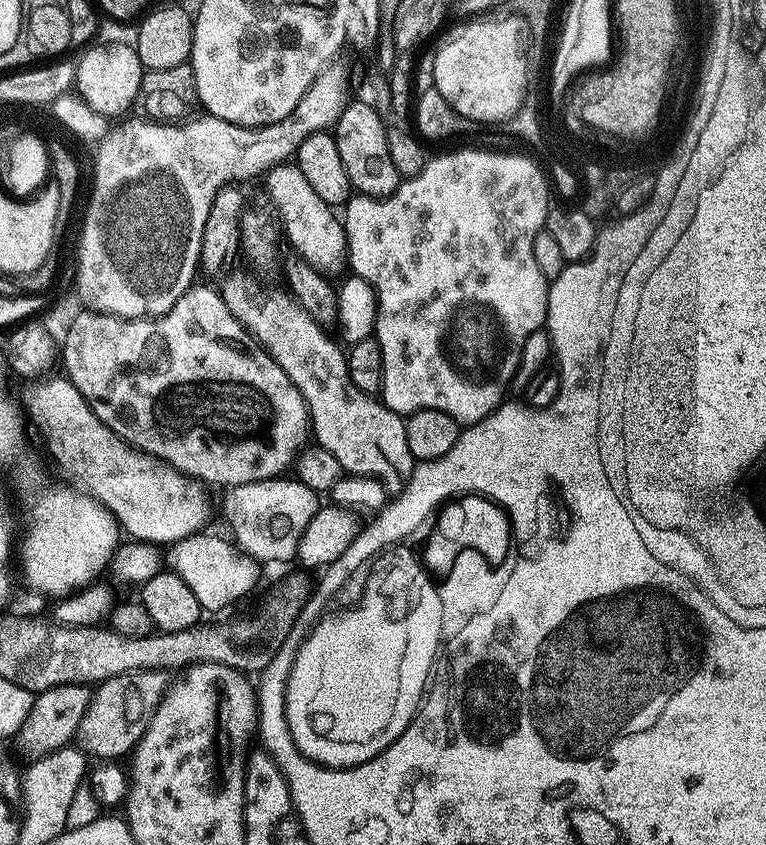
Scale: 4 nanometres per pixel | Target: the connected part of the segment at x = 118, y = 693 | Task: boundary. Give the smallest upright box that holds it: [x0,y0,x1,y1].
[75,668,170,762]

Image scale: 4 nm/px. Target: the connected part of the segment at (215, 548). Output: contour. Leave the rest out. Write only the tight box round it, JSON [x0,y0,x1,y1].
[166,530,262,613]

